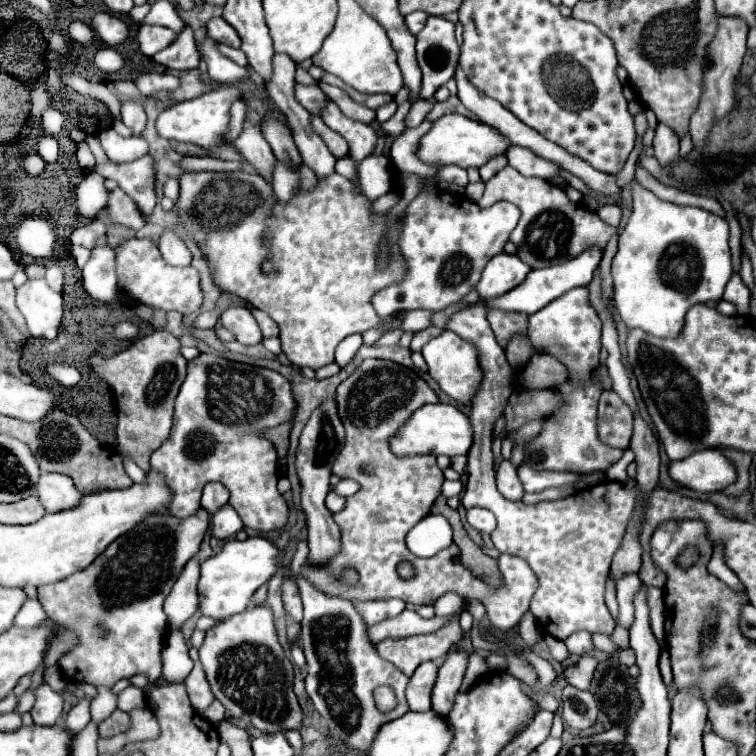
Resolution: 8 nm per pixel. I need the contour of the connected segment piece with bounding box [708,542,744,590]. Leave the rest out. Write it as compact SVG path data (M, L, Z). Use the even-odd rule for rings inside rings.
M720 542L720 544L716 546L716 552L712 554L712 560L708 562L708 570L710 570L714 576L718 576L722 582L726 582L730 588L734 588L734 590L744 590L744 586L742 586L742 582L738 580L738 576L728 568L722 552L724 552L724 544Z

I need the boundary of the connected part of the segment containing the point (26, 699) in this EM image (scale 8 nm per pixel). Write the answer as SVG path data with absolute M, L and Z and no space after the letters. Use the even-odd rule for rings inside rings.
M26 690L20 698L18 698L18 706L16 706L16 712L24 714L24 712L30 712L34 706L34 690Z

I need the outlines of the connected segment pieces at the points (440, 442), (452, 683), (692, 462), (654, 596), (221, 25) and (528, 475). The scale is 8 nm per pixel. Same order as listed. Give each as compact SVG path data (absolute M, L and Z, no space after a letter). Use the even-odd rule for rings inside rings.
M424 404L398 428L396 436L390 440L390 448L396 456L420 456L420 454L434 454L434 456L458 456L466 454L472 446L472 430L470 420L458 408L450 404Z
M456 650L446 656L446 662L438 670L438 678L432 688L432 710L438 712L438 716L446 718L450 714L460 682L466 672L466 664L468 664L468 652Z
M700 450L692 456L670 462L674 482L698 492L718 492L736 482L736 466L722 450Z
M648 586L648 608L650 608L650 628L658 640L660 646L664 646L664 602L662 602L662 590Z
M212 18L208 24L206 24L206 30L208 30L208 36L216 42L222 42L222 44L228 44L232 48L240 48L240 36L238 32L224 20L224 18Z
M520 464L518 466L518 478L524 484L526 492L542 492L544 488L550 488L550 486L570 484L578 476L568 474L568 472L538 472L538 470L532 470L526 464Z

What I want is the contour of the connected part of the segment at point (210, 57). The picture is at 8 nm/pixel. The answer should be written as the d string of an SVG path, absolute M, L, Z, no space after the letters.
M208 36L202 44L202 54L204 60L208 64L208 76L216 82L224 82L224 84L240 84L244 80L250 78L250 70L248 68L240 68L238 64L234 64L230 58L226 58L224 54L220 54L214 48L216 42L212 42Z

